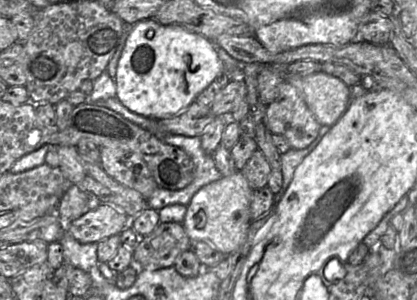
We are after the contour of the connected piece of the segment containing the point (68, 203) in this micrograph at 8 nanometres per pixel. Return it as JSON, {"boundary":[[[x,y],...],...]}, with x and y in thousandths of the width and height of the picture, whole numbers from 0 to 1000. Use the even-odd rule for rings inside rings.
{"boundary":[[[165,613],[144,663],[134,713],[156,750],[163,750],[237,680],[242,673],[225,647],[192,630],[185,617]]]}

